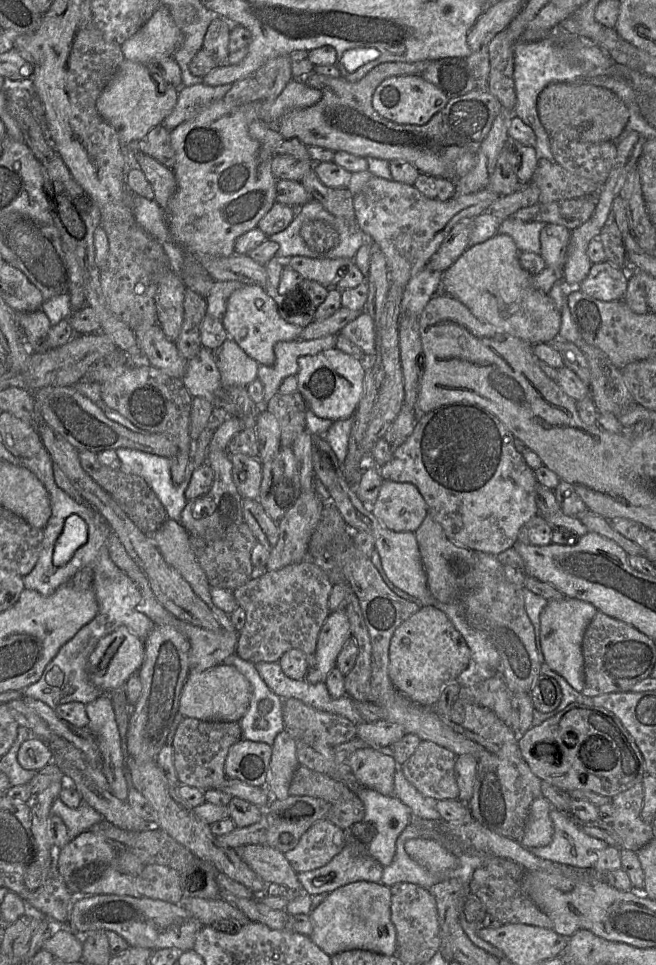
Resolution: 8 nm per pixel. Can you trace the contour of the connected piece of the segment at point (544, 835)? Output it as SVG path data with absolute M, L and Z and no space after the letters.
M543 796L533 800L523 834L519 839L523 847L533 849L550 844L554 834L554 826L550 818L551 808L552 805Z

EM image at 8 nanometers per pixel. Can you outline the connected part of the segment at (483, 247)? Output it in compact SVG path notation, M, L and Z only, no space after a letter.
M497 233L482 243L469 246L463 252L443 273L443 288L447 295L462 302L478 319L532 345L548 343L559 335L562 314L548 294L533 286L533 276L521 267L519 254L511 236Z

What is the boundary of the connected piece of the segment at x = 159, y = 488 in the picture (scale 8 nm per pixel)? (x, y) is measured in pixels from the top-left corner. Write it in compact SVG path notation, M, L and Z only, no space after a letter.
M129 448L115 451L121 461L120 471L141 476L164 505L168 518L180 523L181 513L188 502L185 491L196 469L194 464L190 461L184 481L175 484L171 478L170 458Z

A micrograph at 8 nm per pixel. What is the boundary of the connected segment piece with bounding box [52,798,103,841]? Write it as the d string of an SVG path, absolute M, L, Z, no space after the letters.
M60 798L54 801L52 814L63 820L71 841L103 819L102 814L87 804L82 804L78 808L70 808Z

